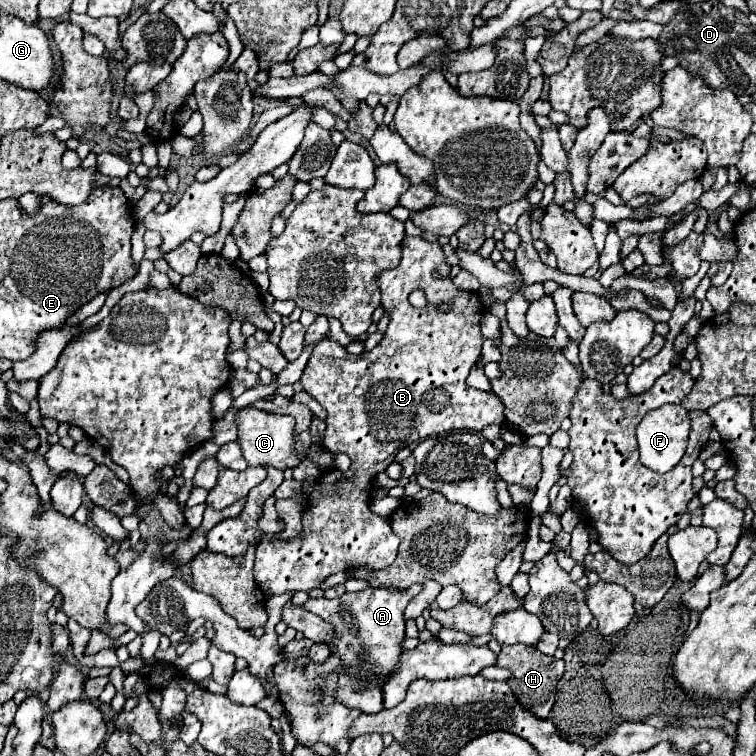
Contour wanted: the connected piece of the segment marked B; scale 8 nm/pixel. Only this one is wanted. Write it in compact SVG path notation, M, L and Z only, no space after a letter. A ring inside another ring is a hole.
M417 236L403 238L403 256L399 266L391 270L383 270L379 274L379 292L381 306L387 314L391 314L391 322L383 340L371 350L359 356L347 354L343 358L343 346L335 340L321 340L301 376L303 390L311 394L325 410L327 410L327 428L323 436L323 448L329 452L345 452L353 462L349 472L327 470L321 478L317 478L313 492L309 494L307 508L303 510L303 530L297 538L291 540L263 540L257 546L255 558L255 580L259 588L269 594L285 594L295 590L313 590L323 584L323 580L337 572L349 572L351 568L367 566L373 570L387 568L399 548L399 538L391 530L389 518L374 514L369 508L373 478L383 472L399 452L399 448L423 442L425 438L449 430L475 430L481 432L489 424L505 424L505 404L493 392L481 392L469 388L465 378L469 376L471 366L477 362L481 354L481 330L479 320L483 314L483 304L475 292L459 290L451 276L439 276L439 265L445 264L445 255L438 242L427 242ZM411 290L423 290L427 296L425 308L411 306L407 296ZM449 302L451 308L447 312L439 310L437 304Z

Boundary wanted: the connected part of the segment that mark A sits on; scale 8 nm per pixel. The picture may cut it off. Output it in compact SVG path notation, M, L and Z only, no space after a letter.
M413 584L405 592L389 592L385 588L367 588L361 592L345 592L341 598L309 598L303 606L305 610L321 616L325 622L333 624L339 638L331 646L331 652L345 658L341 660L343 668L339 674L339 690L335 694L337 702L345 706L363 710L365 714L375 714L383 708L381 686L385 678L395 670L399 654L403 650L405 620L403 610L407 602L419 594L423 586Z

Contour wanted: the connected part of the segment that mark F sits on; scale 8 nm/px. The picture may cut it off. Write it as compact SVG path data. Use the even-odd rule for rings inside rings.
M665 404L653 412L649 412L636 428L636 437L641 462L653 472L669 472L678 464L687 448L691 430L689 412L681 404Z

